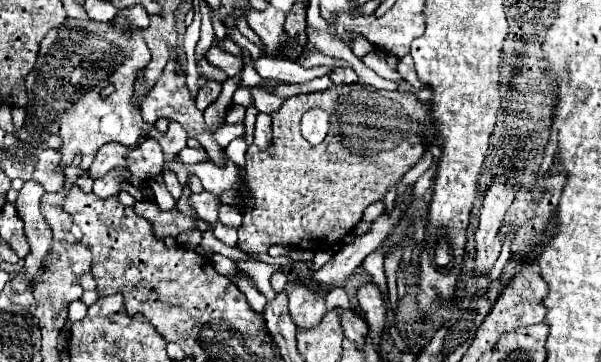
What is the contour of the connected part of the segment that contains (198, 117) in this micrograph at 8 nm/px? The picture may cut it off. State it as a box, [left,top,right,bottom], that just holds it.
[142,50,226,166]

